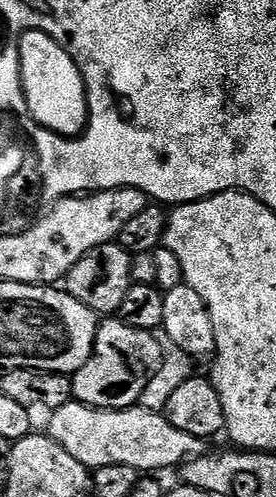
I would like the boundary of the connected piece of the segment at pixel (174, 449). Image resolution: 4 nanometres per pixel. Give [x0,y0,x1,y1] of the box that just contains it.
[47,400,207,472]

